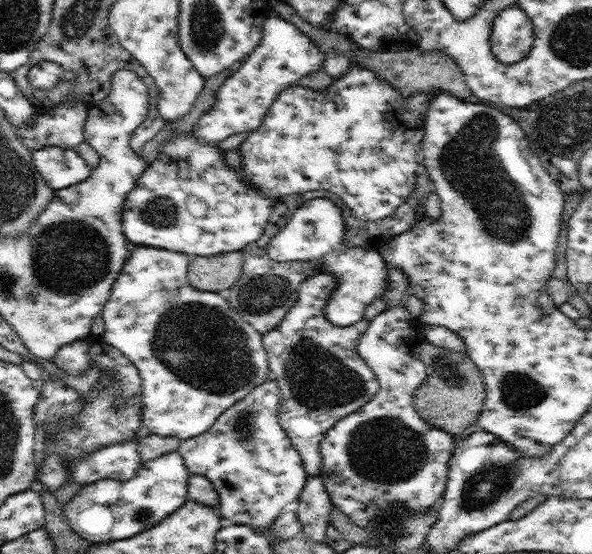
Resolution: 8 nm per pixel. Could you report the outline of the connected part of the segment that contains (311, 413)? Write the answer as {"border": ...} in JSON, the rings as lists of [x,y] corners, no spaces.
{"border":[[[318,273],[308,277],[299,286],[296,304],[286,313],[282,322],[270,332],[261,335],[267,352],[269,369],[276,374],[276,383],[280,388],[280,425],[290,438],[294,449],[298,451],[309,476],[318,476],[323,468],[320,456],[320,443],[324,435],[344,417],[352,415],[364,404],[372,400],[379,390],[375,372],[356,352],[357,338],[368,328],[369,320],[364,318],[350,326],[332,324],[325,315],[325,305],[337,287],[337,278],[330,273]]]}

